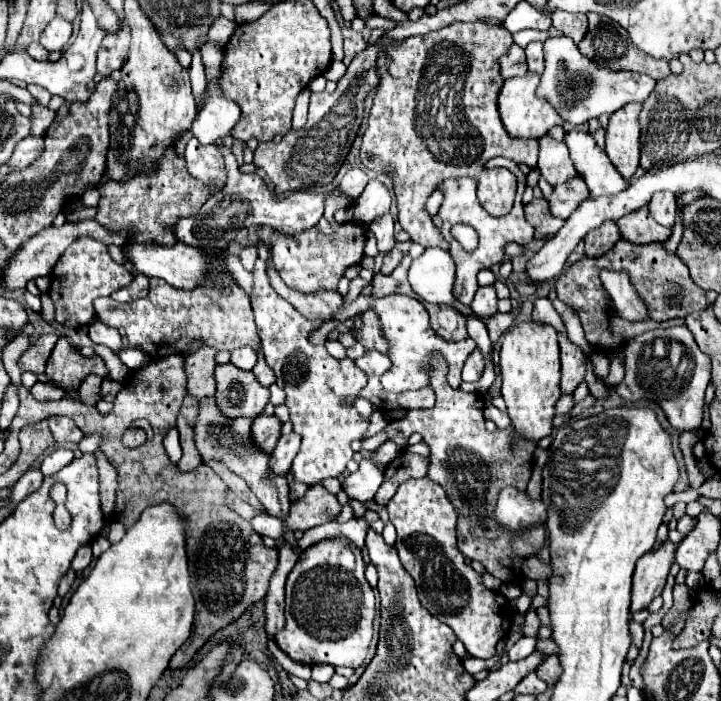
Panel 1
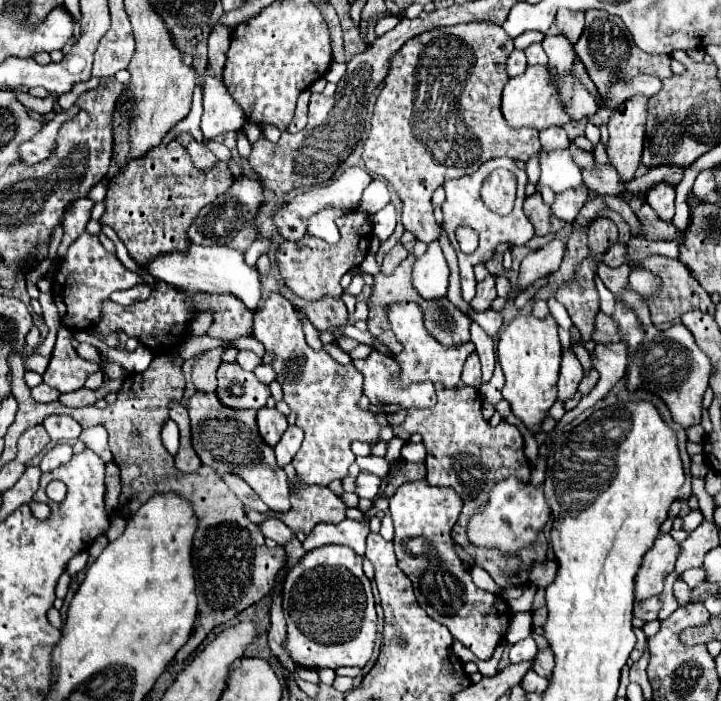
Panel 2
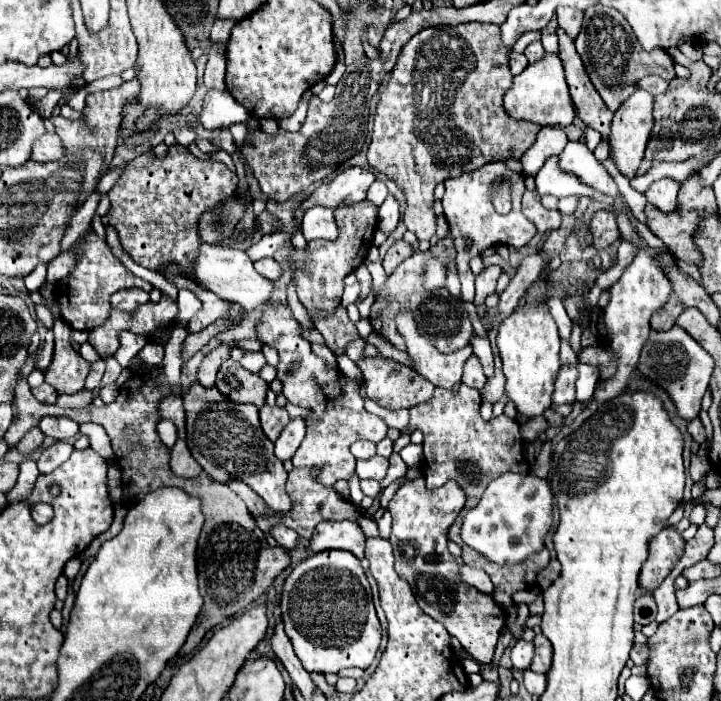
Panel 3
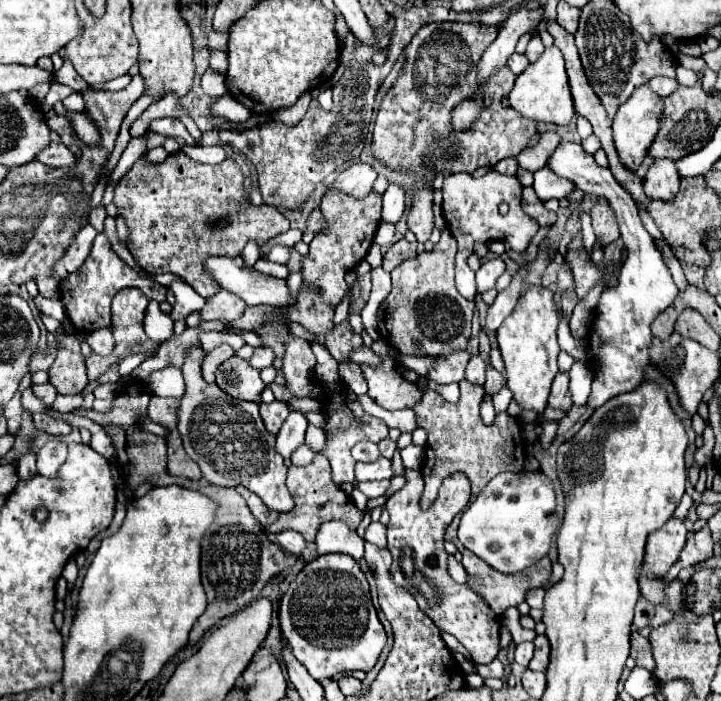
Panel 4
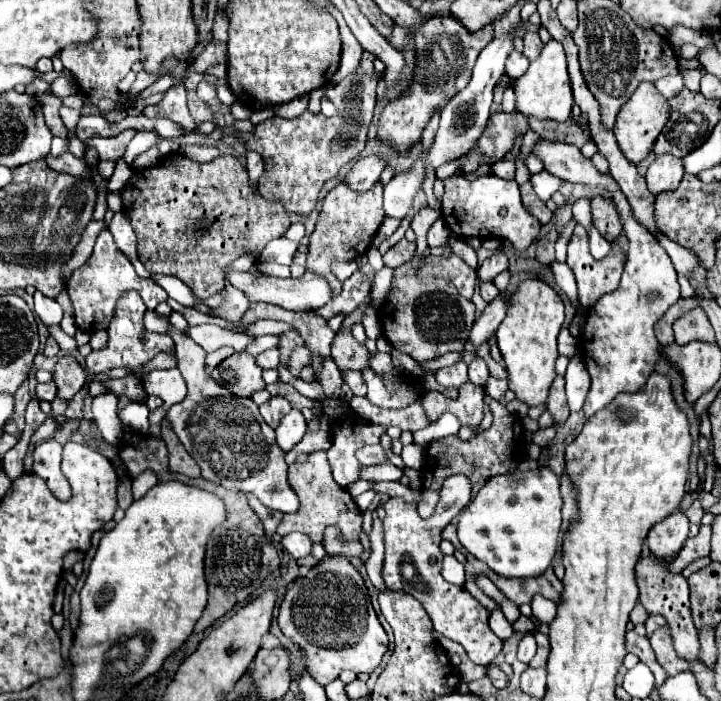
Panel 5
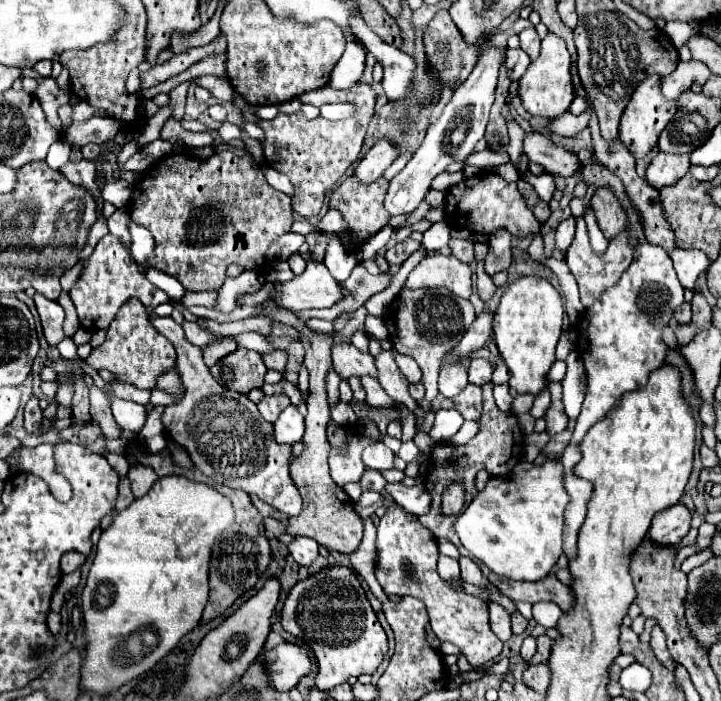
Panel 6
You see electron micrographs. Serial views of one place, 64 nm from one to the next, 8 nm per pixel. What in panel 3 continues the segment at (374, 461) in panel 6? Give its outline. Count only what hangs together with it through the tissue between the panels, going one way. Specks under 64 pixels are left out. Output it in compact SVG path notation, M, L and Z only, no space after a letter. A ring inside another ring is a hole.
M360 440L360 442L352 444L351 452L358 460L368 460L368 458L376 456L376 444L372 444L368 440Z

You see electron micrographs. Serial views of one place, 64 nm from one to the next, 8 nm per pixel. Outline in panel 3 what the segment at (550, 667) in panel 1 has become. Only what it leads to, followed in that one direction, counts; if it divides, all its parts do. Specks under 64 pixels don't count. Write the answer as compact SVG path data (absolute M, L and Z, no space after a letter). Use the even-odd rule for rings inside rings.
M538 634L534 638L534 644L536 644L536 654L534 654L530 670L538 672L538 674L546 674L550 664L552 664L552 646L550 646L550 642L542 634Z

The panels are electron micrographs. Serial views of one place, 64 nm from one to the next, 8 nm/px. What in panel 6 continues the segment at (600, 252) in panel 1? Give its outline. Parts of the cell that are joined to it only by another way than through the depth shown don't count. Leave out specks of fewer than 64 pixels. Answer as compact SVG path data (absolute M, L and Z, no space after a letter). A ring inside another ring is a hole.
M602 186L594 192L592 210L594 210L594 216L596 216L600 230L604 232L604 236L608 240L618 236L626 228L626 222L628 222L626 212L620 206L620 202L616 200L616 196L610 192L610 188Z

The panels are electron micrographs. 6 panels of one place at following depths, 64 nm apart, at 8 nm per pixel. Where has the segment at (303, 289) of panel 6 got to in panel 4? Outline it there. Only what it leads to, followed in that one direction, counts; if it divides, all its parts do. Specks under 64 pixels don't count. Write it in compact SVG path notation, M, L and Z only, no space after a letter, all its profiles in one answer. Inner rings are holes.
M208 256L208 260L204 260L204 268L208 268L208 274L212 274L212 280L220 288L242 298L246 302L246 306L260 306L260 304L288 306L290 290L286 286L286 280L256 272L252 266L246 264L246 260L242 256Z

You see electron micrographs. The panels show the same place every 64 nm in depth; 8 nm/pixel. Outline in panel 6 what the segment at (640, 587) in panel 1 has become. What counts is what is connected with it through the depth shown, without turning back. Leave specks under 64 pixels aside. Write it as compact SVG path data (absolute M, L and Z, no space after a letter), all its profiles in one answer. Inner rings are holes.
M676 504L660 512L648 530L648 538L656 544L678 544L690 530L690 510L684 504Z

